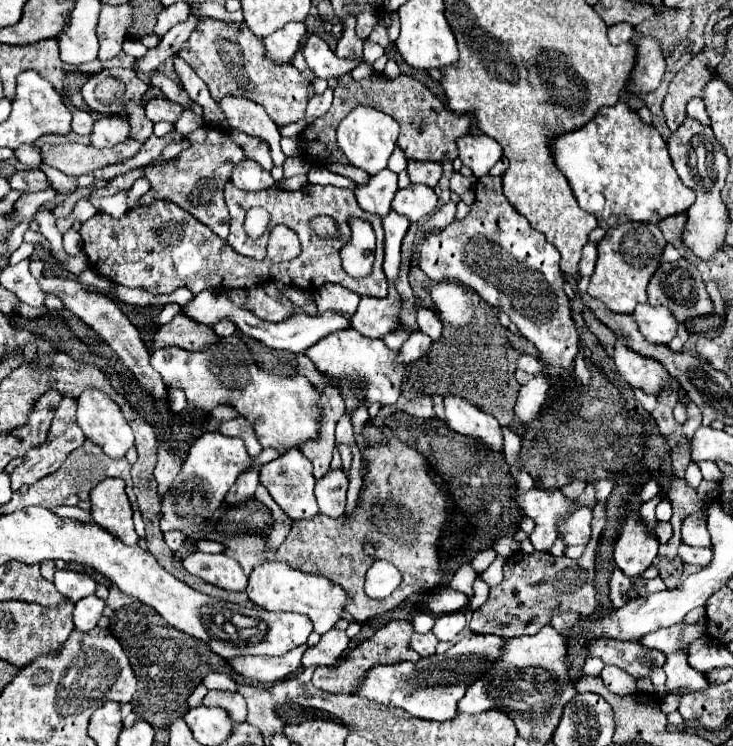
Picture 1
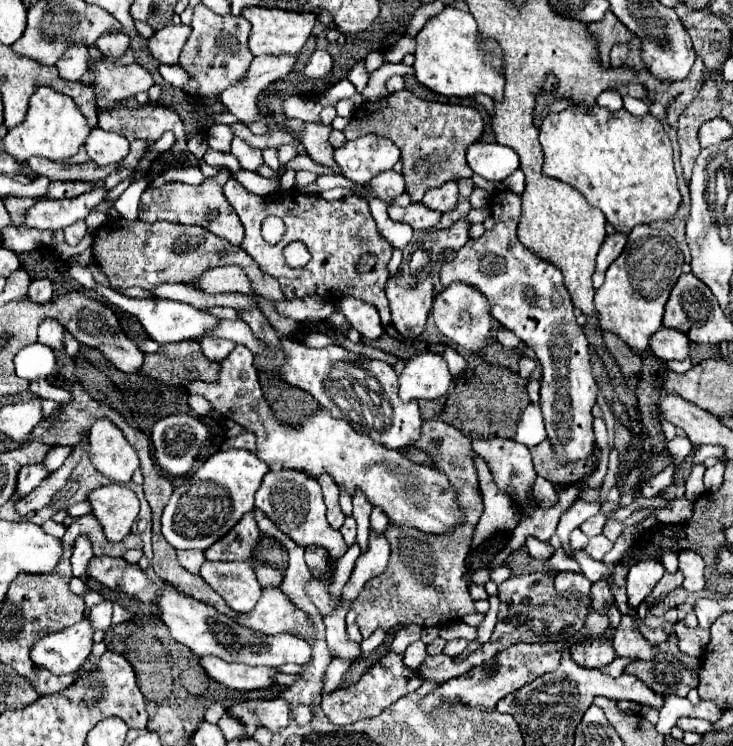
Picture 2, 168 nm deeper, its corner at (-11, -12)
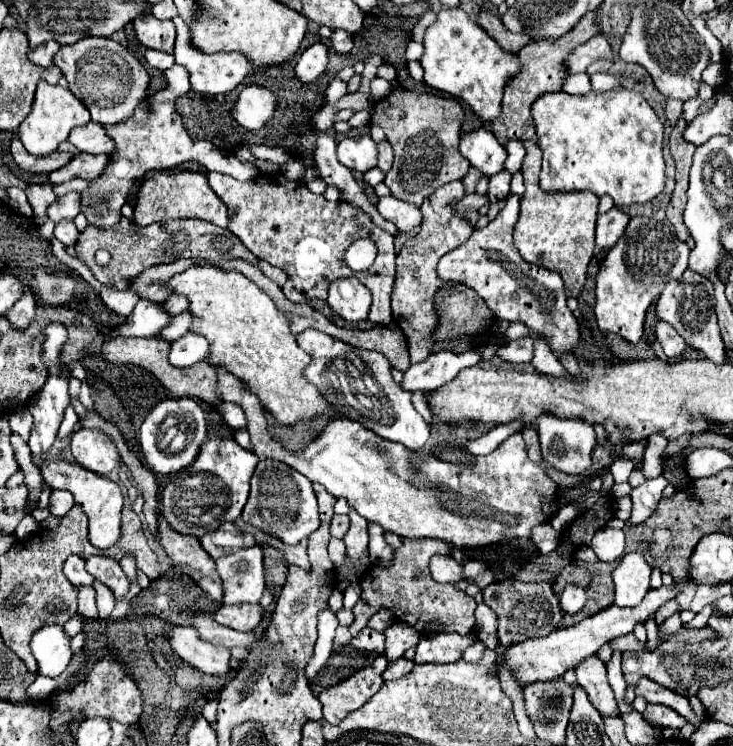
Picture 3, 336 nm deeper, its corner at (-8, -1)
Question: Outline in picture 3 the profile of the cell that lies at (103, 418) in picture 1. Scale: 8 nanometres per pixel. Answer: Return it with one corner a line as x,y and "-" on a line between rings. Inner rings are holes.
79,429
71,435
71,453
89,471
107,475
121,465
113,439
101,429

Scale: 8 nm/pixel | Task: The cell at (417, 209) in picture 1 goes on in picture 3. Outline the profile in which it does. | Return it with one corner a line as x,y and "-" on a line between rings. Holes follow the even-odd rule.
393,195
381,197
377,203
377,211
383,215
383,219
393,221
399,231
409,231
421,223
421,209
417,205
409,205

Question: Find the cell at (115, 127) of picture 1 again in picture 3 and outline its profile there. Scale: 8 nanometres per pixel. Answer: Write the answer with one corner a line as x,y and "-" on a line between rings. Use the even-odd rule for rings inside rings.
89,121
89,125
83,125
83,127
73,127
69,141
83,153
97,155
97,153
113,151
113,139
95,121

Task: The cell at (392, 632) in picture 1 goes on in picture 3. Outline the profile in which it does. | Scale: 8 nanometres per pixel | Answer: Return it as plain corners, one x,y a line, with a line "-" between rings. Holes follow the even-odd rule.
379,655
369,667
353,673
349,679
327,687
319,701
323,705
323,717
337,725
341,719
345,719
355,709
363,707
383,685
383,671
387,669
389,661
385,655

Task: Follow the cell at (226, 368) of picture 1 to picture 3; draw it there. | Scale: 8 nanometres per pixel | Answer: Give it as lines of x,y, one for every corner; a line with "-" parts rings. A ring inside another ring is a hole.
221,367
217,369
217,395
243,409
253,453
259,459
287,463
309,481
321,483
333,497
345,497
349,507
367,521
375,521
401,537
431,537
457,547
483,547
509,537
529,537
535,525
553,517
557,485
537,463
529,461
521,433
505,439
493,453
475,457
473,465
455,465
377,437
347,417
333,417
301,451
289,451
269,435
257,395

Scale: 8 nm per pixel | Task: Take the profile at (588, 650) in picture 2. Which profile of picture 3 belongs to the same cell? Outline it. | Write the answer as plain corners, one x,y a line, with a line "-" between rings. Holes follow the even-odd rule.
597,655
585,657
585,661
575,665
575,673
577,673
577,681
587,691
589,701
593,703
595,709
599,709
599,713
603,715
619,713
613,689
607,681
607,667

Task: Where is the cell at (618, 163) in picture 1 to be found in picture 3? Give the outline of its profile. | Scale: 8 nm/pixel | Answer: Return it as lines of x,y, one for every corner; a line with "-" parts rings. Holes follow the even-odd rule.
615,89
607,93
589,91
585,95
569,95
565,91
545,93
531,107
537,141
543,151
543,167
539,185
545,191
593,191
597,197
611,195
617,207
649,203
665,189
663,159
663,121
651,105
635,91

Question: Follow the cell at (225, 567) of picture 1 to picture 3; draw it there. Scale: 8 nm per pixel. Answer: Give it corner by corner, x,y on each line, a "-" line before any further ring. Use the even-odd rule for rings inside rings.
259,545
219,557
215,565
223,581
223,603
259,603
265,589

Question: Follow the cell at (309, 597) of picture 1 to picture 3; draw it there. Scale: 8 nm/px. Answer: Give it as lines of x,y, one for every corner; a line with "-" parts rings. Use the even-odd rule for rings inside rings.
221,605
221,609
215,613
215,621
237,629
237,631
253,631
261,619
265,609
257,605

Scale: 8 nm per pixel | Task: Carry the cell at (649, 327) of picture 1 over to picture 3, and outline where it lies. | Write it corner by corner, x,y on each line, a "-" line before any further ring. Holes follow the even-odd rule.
657,321
657,339
669,359
675,359
685,349
685,339
665,321

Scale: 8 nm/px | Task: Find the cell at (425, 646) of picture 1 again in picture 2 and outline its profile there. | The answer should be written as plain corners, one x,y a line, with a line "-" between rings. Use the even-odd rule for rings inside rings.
416,640
416,642
412,642
412,644
406,648
406,652
402,654
402,660
404,660
404,666
416,670
418,664
424,662
426,656
428,656
428,654
426,654
426,644
424,644
422,640

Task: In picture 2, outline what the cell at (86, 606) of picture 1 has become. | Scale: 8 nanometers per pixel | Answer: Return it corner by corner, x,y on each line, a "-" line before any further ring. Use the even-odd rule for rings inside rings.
84,618
82,622
40,638
32,650
30,658
36,666
60,676
72,674
80,668
92,650
92,628

